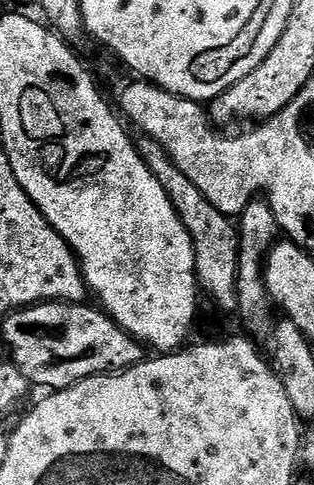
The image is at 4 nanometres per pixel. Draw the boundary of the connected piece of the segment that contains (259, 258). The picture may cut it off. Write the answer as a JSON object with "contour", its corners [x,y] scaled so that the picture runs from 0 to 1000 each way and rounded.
{"contour":[[[803,414],[768,439],[758,472],[758,637],[755,647],[771,649],[771,666],[799,682],[793,689],[834,691],[863,680],[860,633],[866,619],[847,602],[841,573],[841,544],[863,509],[889,491],[885,458],[866,439],[857,419],[844,414]]]}

